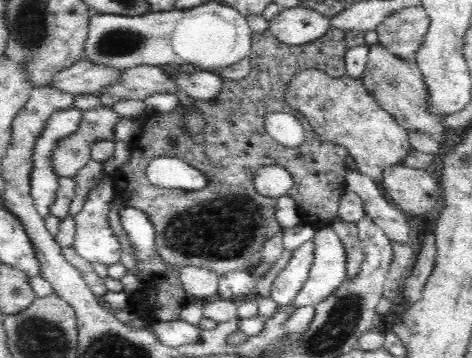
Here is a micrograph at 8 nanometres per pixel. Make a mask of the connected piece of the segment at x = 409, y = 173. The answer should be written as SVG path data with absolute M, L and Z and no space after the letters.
M405 164L384 169L380 187L390 204L411 216L430 212L440 198L439 183L434 176Z

